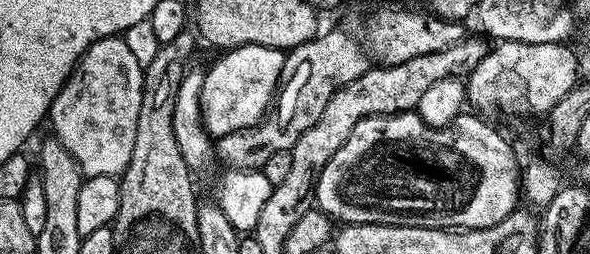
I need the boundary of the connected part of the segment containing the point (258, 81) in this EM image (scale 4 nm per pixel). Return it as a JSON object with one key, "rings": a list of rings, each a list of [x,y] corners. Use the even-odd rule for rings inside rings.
{"rings":[[[259,44],[226,50],[205,70],[201,93],[201,123],[214,139],[256,126],[269,113],[283,81],[286,51]]]}

